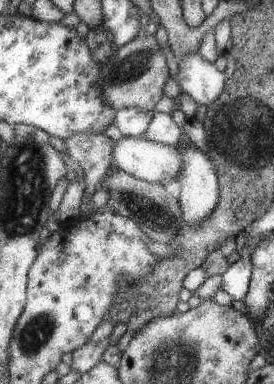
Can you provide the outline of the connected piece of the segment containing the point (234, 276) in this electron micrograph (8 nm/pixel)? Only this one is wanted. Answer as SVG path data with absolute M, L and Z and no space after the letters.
M245 244L239 250L239 260L229 265L221 275L220 289L231 298L231 301L242 301L249 284L252 270L249 248Z

